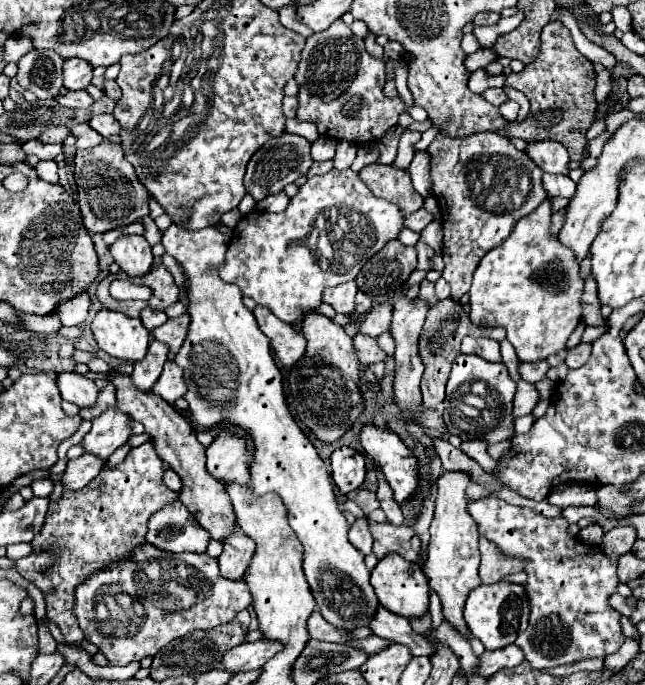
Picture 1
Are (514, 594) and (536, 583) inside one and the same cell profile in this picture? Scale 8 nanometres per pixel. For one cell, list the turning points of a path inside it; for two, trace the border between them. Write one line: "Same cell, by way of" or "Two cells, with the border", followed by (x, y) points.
Two cells, with the border (514, 644), (514, 641), (516, 641), (518, 635), (521, 634), (522, 631), (525, 631), (529, 625), (530, 606), (527, 598), (527, 593), (523, 585)

